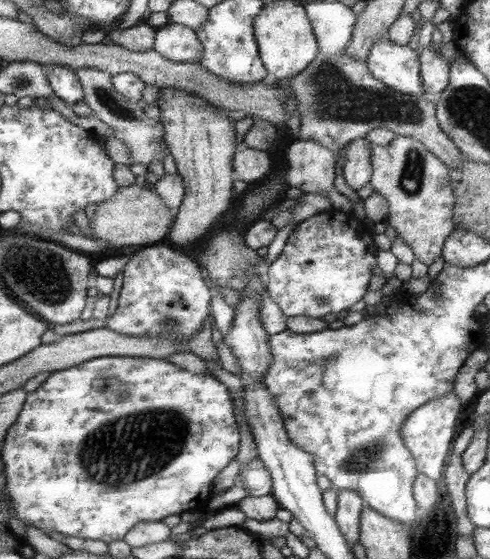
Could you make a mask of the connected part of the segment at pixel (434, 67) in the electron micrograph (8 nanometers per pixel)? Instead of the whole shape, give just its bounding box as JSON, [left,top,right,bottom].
[420,46,449,101]

